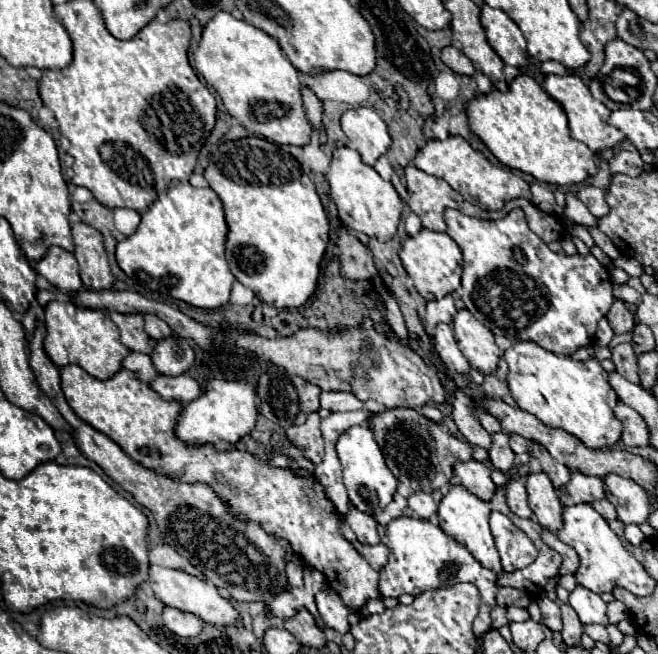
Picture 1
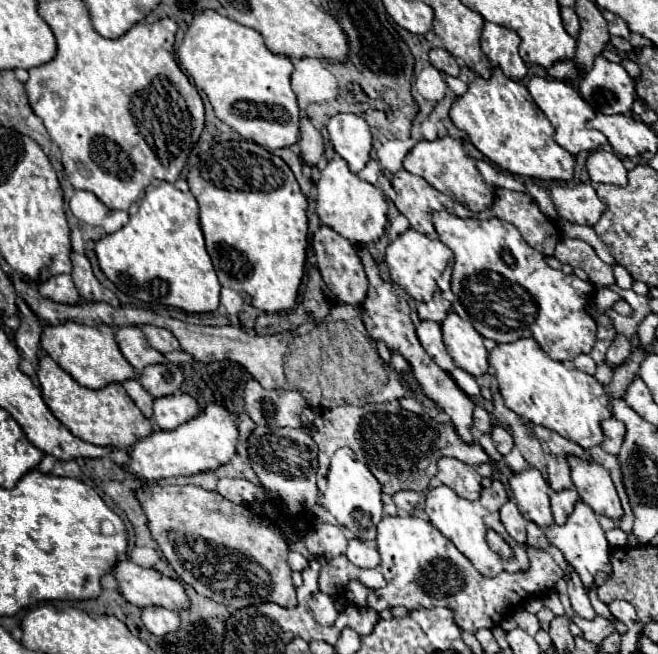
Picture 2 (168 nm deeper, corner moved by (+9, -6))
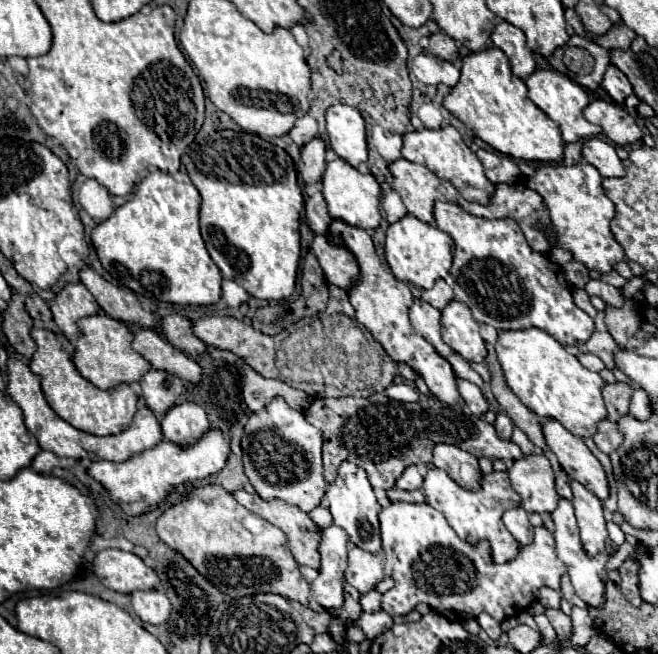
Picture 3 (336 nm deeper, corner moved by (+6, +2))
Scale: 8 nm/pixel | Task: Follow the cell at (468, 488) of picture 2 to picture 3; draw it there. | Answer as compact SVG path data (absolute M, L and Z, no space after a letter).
M436 444L432 448L432 464L436 468L442 468L448 472L452 480L456 480L466 490L478 490L480 488L480 466L478 458L460 450L452 444Z

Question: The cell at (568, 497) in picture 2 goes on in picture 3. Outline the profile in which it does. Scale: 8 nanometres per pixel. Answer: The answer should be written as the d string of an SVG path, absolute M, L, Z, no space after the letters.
M560 500L558 508L552 514L552 520L556 524L554 530L554 540L556 540L556 554L558 558L566 564L568 568L568 576L572 580L572 586L576 590L576 594L590 606L600 606L604 602L604 566L608 562L608 554L596 554L596 556L588 556L586 550L582 548L580 536L578 536L578 526L576 526L576 518L574 518L574 508L570 500Z

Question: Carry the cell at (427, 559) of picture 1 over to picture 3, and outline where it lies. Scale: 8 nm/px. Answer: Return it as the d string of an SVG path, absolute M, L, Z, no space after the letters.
M392 502L380 512L380 526L384 574L396 582L396 586L382 596L382 610L392 618L406 616L414 612L418 602L424 602L434 612L454 622L476 618L480 612L488 612L492 618L502 622L532 606L538 598L540 586L558 590L560 578L566 572L554 554L554 536L544 526L534 528L534 542L524 546L514 562L508 564L496 564L492 560L487 540L475 546L460 540L448 526L446 518L426 502Z

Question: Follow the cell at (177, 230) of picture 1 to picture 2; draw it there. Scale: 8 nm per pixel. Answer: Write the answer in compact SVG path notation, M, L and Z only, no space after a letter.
M159 182L159 186L147 190L141 198L137 212L129 216L127 226L107 234L95 244L99 266L103 274L125 294L143 300L157 302L163 306L175 306L185 312L215 312L219 306L219 280L213 262L205 248L203 230L199 224L199 204L191 192L181 192L173 184Z

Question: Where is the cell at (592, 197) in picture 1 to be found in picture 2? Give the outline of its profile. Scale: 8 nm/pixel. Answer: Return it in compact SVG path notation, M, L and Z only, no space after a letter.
M577 184L577 186L553 186L549 190L551 200L557 208L557 214L565 220L575 224L593 226L601 218L605 206L597 198L591 184Z

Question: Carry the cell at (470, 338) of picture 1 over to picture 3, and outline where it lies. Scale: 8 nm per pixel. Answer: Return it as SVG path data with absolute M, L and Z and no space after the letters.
M452 300L442 310L442 338L444 342L458 352L468 362L484 362L486 360L486 346L480 336L478 322L472 318L470 308L466 304Z

